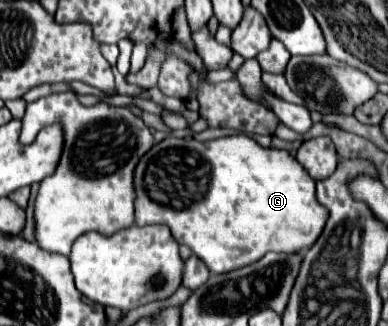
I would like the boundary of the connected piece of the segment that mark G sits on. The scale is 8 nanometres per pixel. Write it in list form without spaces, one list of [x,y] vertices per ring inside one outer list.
[[[232,135],[232,137],[222,137],[222,139],[214,139],[214,141],[206,141],[200,143],[196,139],[176,139],[176,137],[168,137],[160,143],[156,143],[138,163],[136,171],[134,171],[134,189],[136,189],[136,225],[156,225],[156,223],[166,223],[174,235],[174,239],[178,243],[184,243],[192,249],[194,255],[198,255],[206,267],[210,269],[210,273],[228,273],[234,269],[240,269],[244,265],[252,265],[256,263],[260,257],[264,257],[266,253],[274,251],[274,253],[302,253],[306,249],[310,249],[316,239],[320,237],[326,219],[328,219],[328,209],[324,209],[324,205],[318,203],[316,199],[316,181],[308,175],[308,171],[296,161],[296,157],[292,157],[288,151],[284,149],[264,149],[262,145],[258,145],[252,137],[248,135]]]

